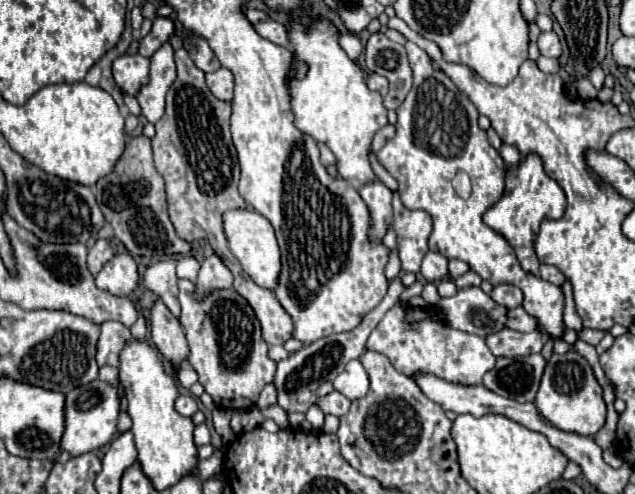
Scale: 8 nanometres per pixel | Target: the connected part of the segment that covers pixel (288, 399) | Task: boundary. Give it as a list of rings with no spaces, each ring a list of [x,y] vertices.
[[[396,277],[390,285],[388,285],[388,293],[386,297],[378,303],[378,307],[374,307],[370,313],[366,313],[362,317],[362,323],[358,323],[358,327],[344,331],[344,333],[336,333],[336,335],[328,335],[322,337],[306,347],[302,347],[296,353],[290,353],[290,357],[286,357],[284,361],[278,363],[278,371],[274,377],[274,385],[278,389],[278,405],[284,411],[300,411],[306,413],[308,407],[316,401],[316,389],[320,383],[324,381],[334,381],[336,375],[340,371],[344,371],[346,363],[352,359],[358,359],[366,347],[366,339],[370,337],[372,329],[378,325],[378,321],[384,317],[384,313],[394,307],[400,301],[400,293],[406,289],[406,285],[402,283],[400,277]]]

